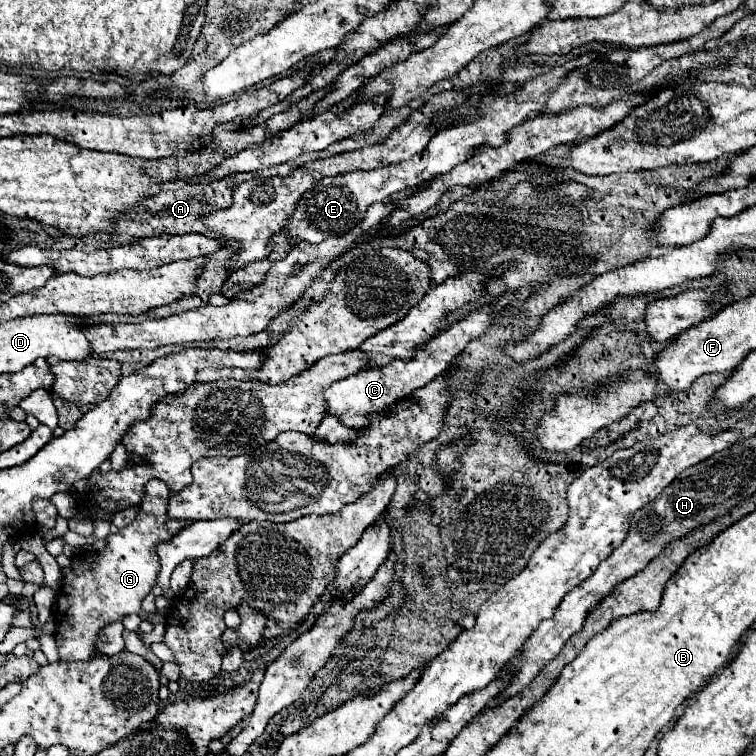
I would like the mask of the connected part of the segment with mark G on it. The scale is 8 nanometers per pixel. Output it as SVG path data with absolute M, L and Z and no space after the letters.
M153 479L145 487L137 517L119 533L107 537L103 551L79 551L71 557L71 567L63 569L63 585L57 595L57 647L65 661L87 661L97 655L95 637L113 621L121 621L129 613L141 611L141 601L157 585L159 555L157 545L175 537L183 527L191 525L167 515L169 489Z

